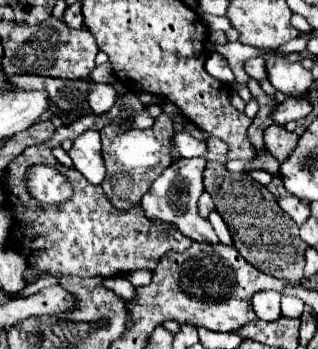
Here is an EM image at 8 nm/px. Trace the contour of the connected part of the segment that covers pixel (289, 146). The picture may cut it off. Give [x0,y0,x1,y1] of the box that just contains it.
[265,123,299,161]

